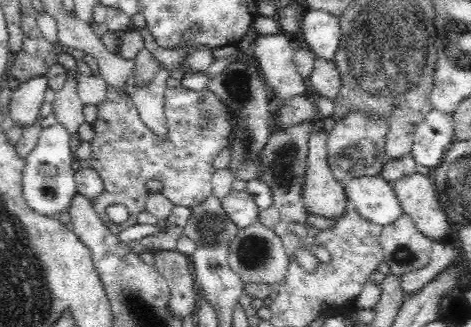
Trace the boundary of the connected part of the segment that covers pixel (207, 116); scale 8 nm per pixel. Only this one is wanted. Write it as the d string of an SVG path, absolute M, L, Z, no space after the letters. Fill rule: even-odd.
M106 86L105 98L96 104L97 117L92 123L95 137L90 141L90 167L104 184L99 196L90 199L103 224L115 235L137 224L137 216L146 209L145 183L156 178L163 183L162 193L174 206L193 208L212 194L213 159L227 148L231 140L230 117L224 112L222 102L208 88L195 92L181 86L164 92L164 116L167 134L160 138L141 119L132 98L123 89ZM111 204L127 207L128 219L115 225L106 216L105 208Z

